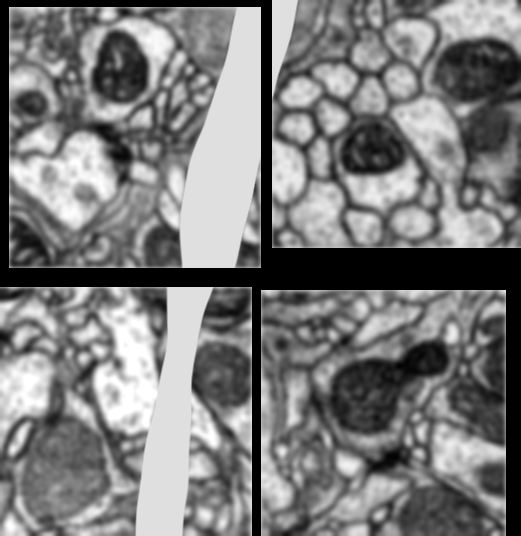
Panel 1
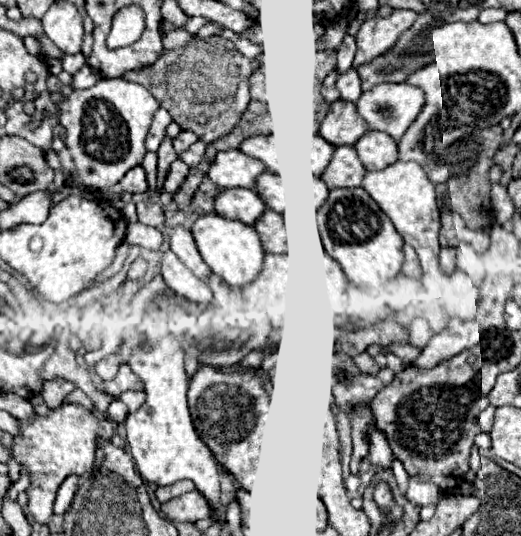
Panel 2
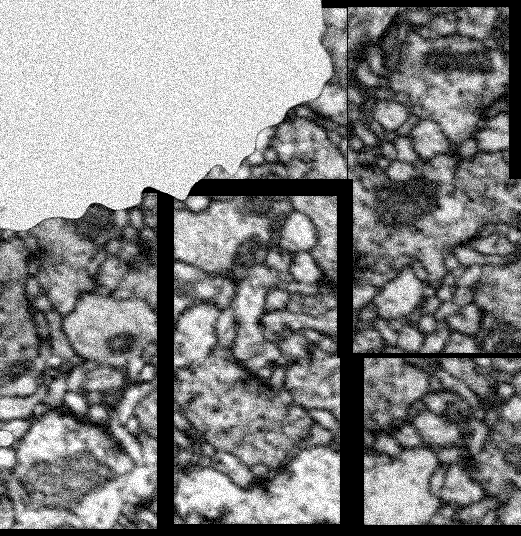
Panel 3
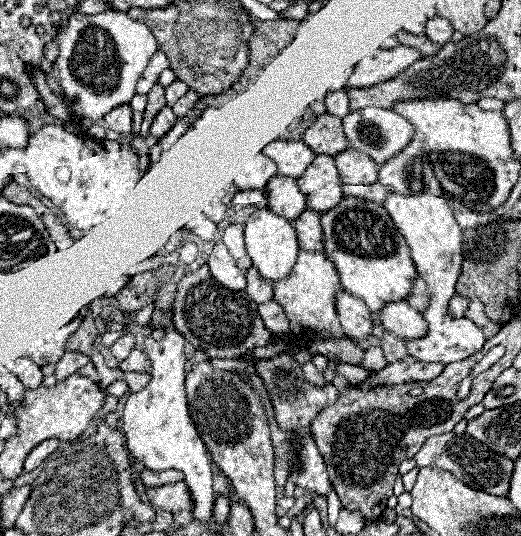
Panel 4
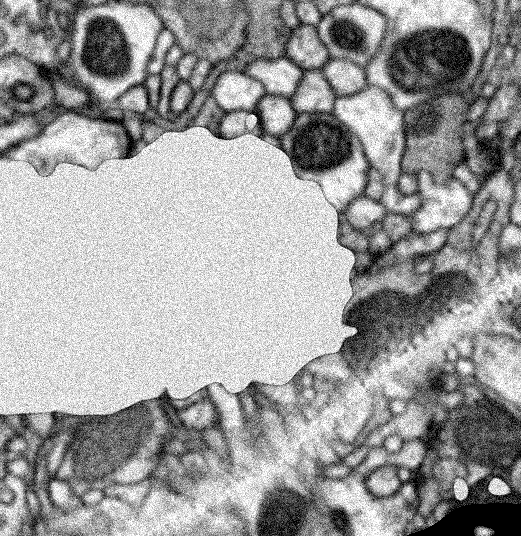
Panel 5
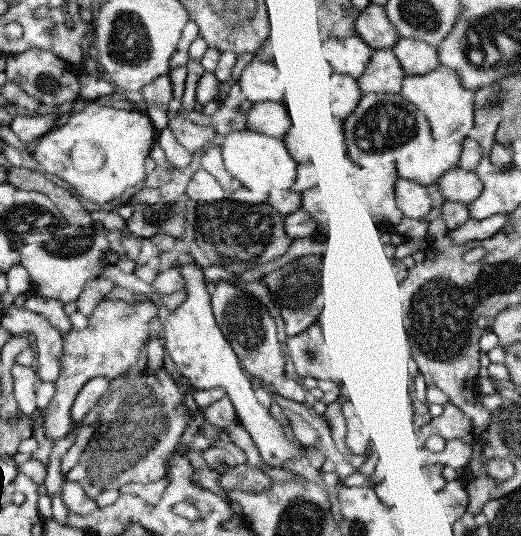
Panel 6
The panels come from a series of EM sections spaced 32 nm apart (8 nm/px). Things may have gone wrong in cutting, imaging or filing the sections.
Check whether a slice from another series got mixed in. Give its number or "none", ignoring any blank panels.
3

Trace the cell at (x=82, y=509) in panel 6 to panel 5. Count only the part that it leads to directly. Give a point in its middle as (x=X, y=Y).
(x=61, y=495)

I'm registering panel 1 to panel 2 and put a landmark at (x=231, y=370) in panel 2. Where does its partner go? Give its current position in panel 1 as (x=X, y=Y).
(x=226, y=333)

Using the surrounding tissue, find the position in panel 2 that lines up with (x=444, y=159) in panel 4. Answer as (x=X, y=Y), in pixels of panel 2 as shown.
(x=457, y=82)

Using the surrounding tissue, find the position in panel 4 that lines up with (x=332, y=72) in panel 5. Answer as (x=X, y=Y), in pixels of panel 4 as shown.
(x=345, y=162)

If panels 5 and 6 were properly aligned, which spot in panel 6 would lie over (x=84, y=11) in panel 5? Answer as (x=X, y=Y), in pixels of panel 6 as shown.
(x=106, y=3)

